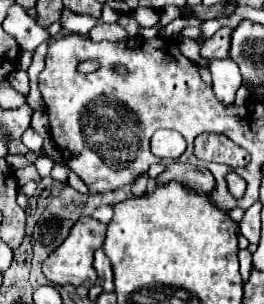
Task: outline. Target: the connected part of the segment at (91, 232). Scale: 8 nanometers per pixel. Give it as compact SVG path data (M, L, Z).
M80 218L72 226L70 236L44 260L44 266L42 266L44 276L56 286L70 286L70 288L86 286L86 288L92 288L98 280L96 270L92 268L92 256L102 246L104 236L106 236L106 224L102 224L94 218Z

